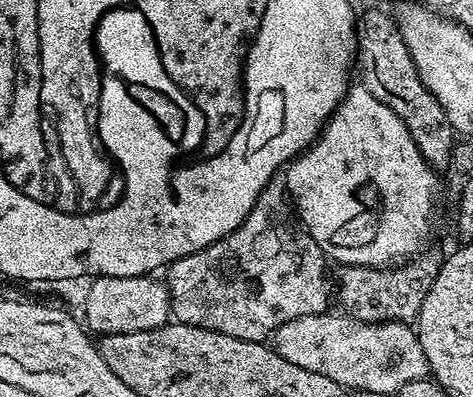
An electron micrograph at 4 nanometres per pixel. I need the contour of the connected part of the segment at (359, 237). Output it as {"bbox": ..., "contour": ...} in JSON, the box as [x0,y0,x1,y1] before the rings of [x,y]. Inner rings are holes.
{"bbox":[284,83,438,269],"contour":[[[354,83],[347,88],[313,145],[285,166],[284,176],[302,228],[316,239],[331,262],[339,261],[342,267],[363,265],[385,269],[417,257],[427,248],[430,216],[438,197],[435,170],[420,155],[406,124],[362,84]]]}

